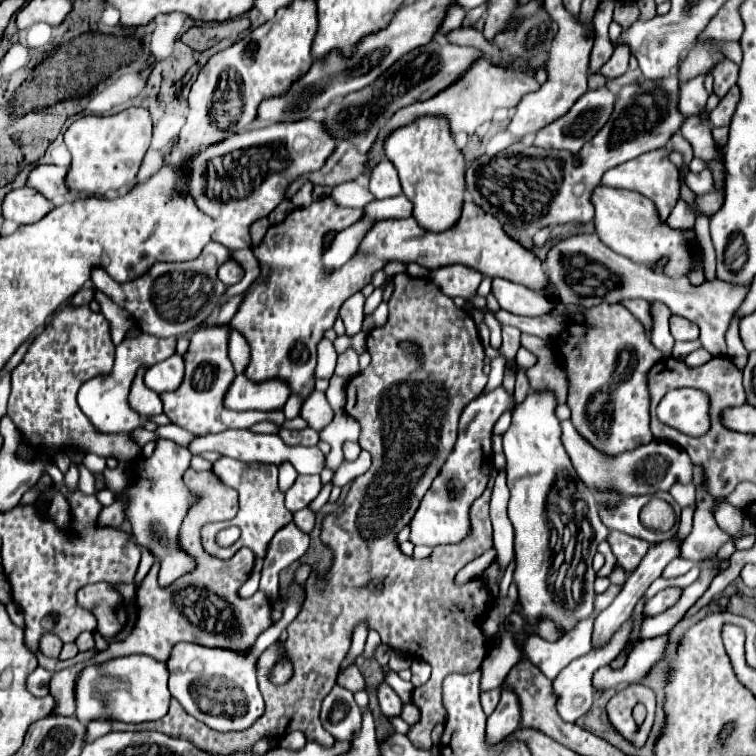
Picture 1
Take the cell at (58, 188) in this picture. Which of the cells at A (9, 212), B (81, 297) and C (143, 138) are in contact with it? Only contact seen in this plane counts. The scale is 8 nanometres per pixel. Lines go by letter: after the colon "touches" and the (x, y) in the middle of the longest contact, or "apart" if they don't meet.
A: touches (39, 193)
B: apart
C: touches (64, 181)

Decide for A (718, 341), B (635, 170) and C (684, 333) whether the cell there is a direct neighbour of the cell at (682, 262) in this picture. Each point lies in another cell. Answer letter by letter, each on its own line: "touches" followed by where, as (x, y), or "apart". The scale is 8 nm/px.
A: touches (620, 253)
B: touches (640, 194)
C: apart

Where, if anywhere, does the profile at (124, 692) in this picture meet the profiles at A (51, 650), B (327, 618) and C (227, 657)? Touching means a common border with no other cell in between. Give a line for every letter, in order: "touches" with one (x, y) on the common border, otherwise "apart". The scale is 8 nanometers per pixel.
A: apart
B: touches (166, 712)
C: touches (167, 680)

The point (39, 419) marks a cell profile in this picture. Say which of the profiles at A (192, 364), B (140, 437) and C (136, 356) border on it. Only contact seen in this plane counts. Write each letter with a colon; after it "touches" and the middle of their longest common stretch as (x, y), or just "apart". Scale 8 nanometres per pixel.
A: apart
B: touches (133, 442)
C: touches (93, 378)

